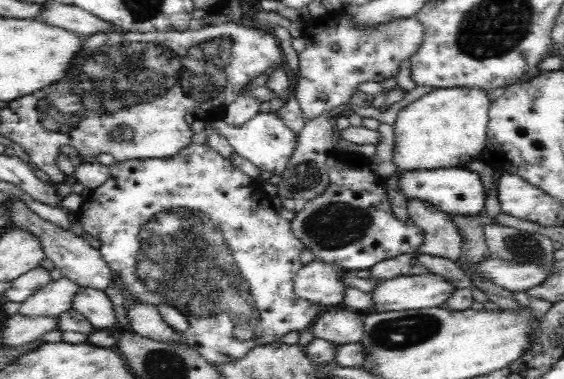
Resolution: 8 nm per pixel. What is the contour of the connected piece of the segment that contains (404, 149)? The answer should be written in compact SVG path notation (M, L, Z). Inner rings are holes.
M475 87L435 88L398 112L392 125L394 136L393 162L401 170L433 170L437 168L466 167L482 158L486 146L488 110L491 102L487 91Z

